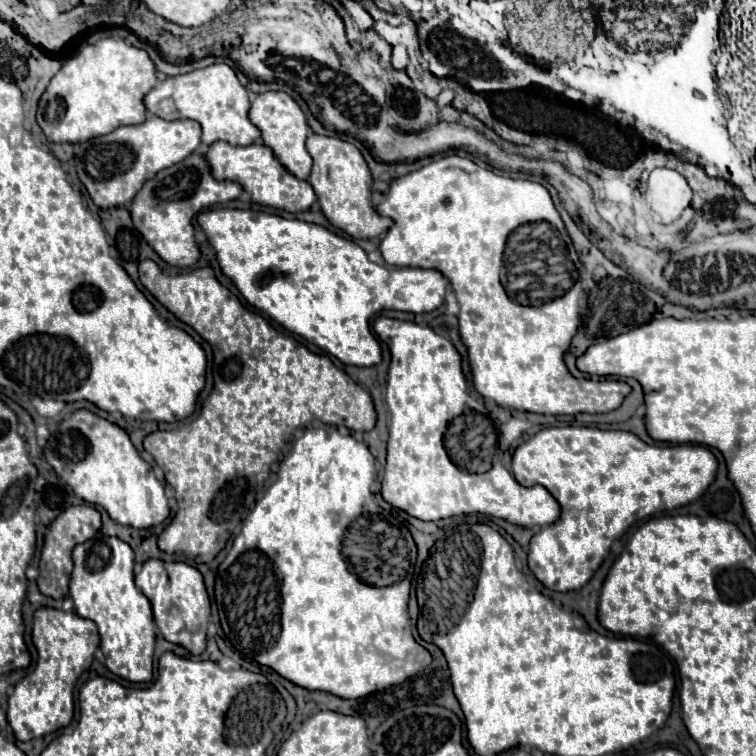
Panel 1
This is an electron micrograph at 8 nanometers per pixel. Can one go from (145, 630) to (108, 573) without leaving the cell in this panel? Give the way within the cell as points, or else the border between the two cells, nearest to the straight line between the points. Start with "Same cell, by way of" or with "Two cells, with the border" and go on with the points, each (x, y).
Same cell, by way of (149, 627), (139, 620), (130, 584)

